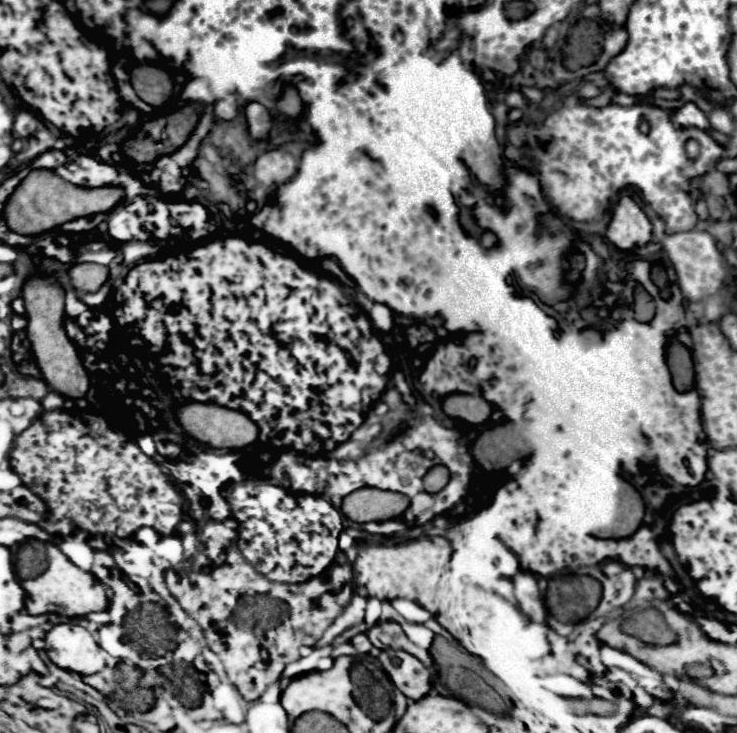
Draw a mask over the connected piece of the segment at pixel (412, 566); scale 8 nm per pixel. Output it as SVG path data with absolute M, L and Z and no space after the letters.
M443 536L417 538L401 544L381 546L381 544L359 544L359 560L353 562L353 590L359 596L375 596L379 600L407 598L435 614L435 604L431 602L431 592L439 582L439 576L447 570L451 558L451 544Z

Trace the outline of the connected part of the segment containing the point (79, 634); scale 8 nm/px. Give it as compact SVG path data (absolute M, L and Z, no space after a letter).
M57 624L45 636L45 652L53 664L81 676L97 674L105 668L105 654L91 632L79 624Z

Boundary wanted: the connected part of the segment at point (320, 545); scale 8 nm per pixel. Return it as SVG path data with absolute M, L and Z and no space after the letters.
M266 480L230 484L227 502L237 520L237 548L259 574L273 582L305 582L325 572L337 554L341 514L321 496L287 492Z

